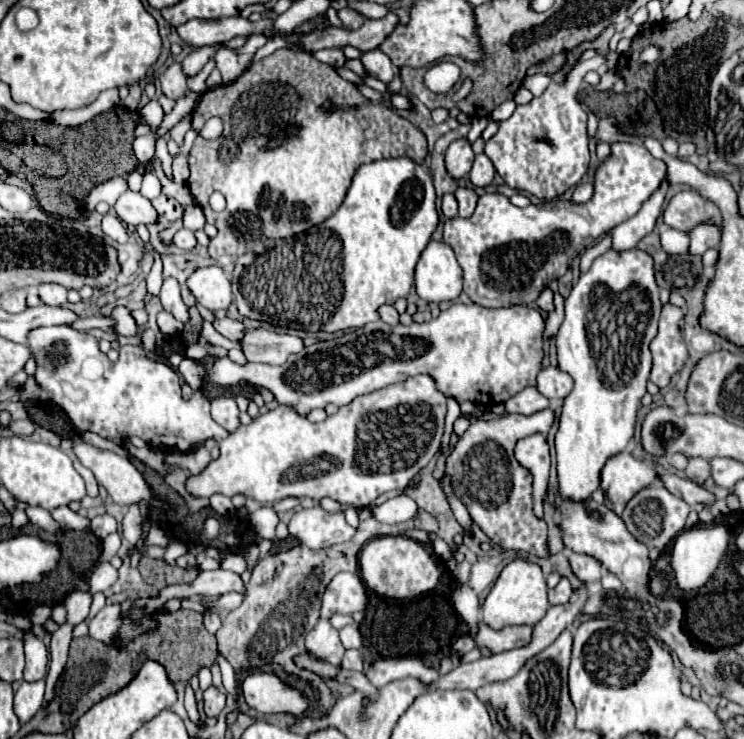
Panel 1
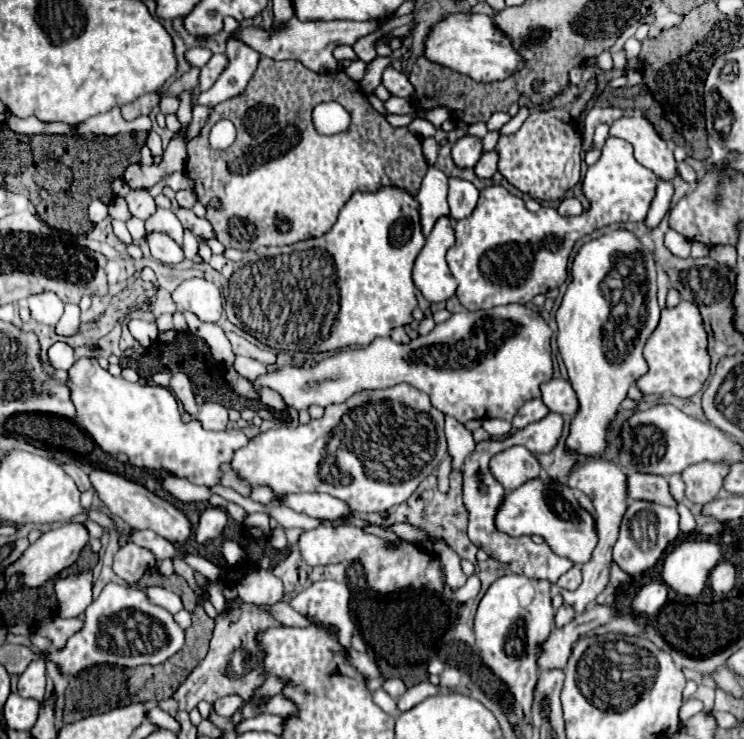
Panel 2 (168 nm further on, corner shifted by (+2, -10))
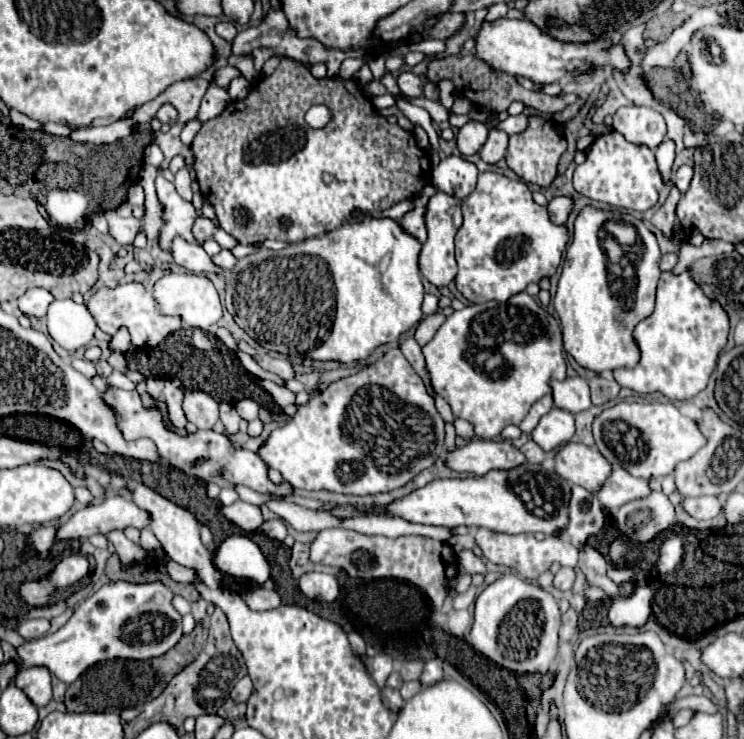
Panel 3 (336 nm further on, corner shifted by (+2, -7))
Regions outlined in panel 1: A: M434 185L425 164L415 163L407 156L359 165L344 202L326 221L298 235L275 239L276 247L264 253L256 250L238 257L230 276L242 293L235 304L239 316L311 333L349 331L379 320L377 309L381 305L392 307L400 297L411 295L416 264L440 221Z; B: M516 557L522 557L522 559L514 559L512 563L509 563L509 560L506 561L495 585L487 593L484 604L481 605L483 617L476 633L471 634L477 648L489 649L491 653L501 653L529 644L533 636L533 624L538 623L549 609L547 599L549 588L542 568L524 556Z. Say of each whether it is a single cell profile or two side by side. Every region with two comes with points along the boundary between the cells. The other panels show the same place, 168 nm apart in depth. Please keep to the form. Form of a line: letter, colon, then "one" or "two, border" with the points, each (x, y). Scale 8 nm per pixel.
A: one
B: two, border (481, 622), (485, 622), (496, 629), (507, 625), (527, 624), (532, 626)

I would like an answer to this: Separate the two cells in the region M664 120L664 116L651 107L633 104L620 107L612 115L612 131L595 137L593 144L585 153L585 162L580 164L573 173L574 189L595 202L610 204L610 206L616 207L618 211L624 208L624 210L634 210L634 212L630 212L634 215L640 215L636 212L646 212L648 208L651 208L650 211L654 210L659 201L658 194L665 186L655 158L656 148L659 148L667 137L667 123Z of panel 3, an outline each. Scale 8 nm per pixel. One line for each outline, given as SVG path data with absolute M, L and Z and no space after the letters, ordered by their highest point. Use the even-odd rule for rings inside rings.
M631 104L620 107L612 115L611 129L631 144L656 151L667 137L667 123L664 120L664 116L654 108Z
M611 131L595 137L593 144L585 154L585 162L580 164L573 173L574 189L579 194L595 202L610 204L610 206L616 207L618 211L621 211L622 208L624 210L634 210L634 212L630 212L634 215L640 215L636 212L646 212L648 208L651 208L650 211L656 208L659 201L658 194L665 185L657 168L655 151L649 151L648 147L642 145L631 144L620 133Z

